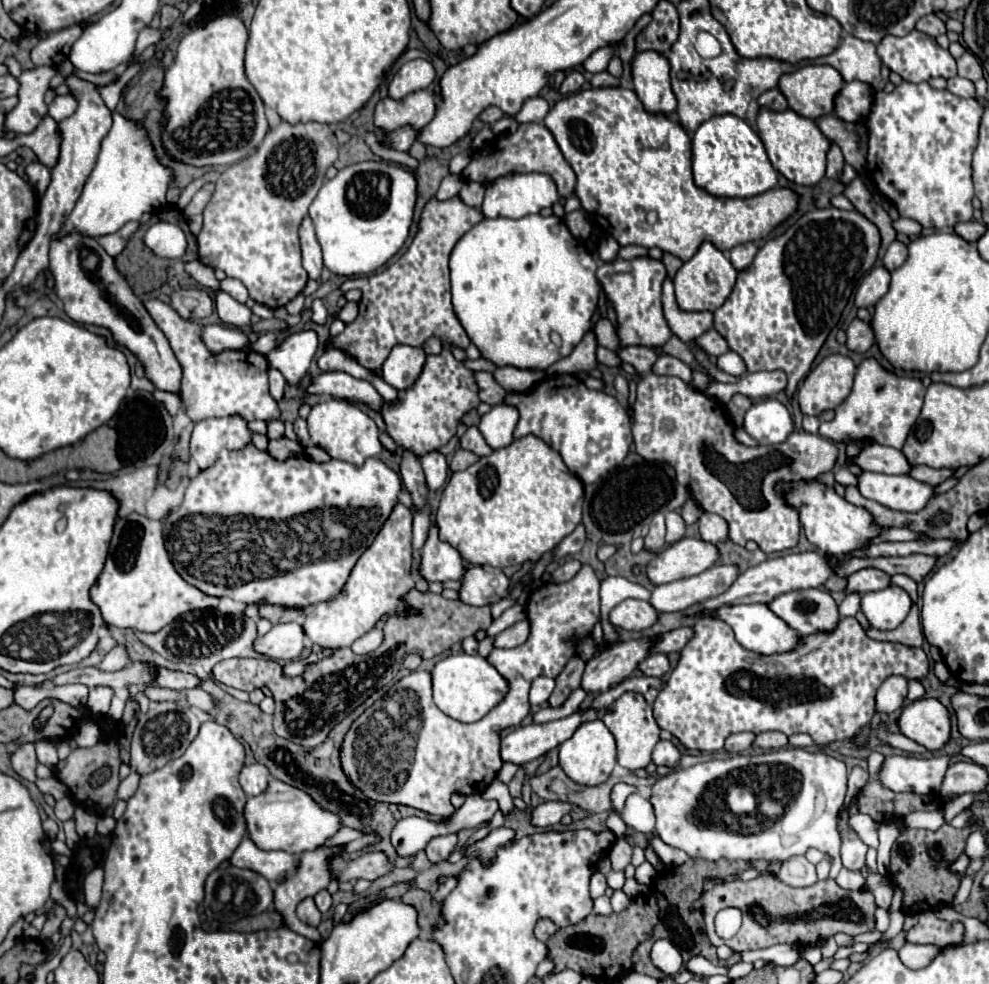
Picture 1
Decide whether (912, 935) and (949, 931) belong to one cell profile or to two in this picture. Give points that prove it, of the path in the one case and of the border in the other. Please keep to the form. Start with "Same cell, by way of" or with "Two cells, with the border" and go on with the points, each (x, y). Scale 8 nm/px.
Same cell, by way of (931, 932)

